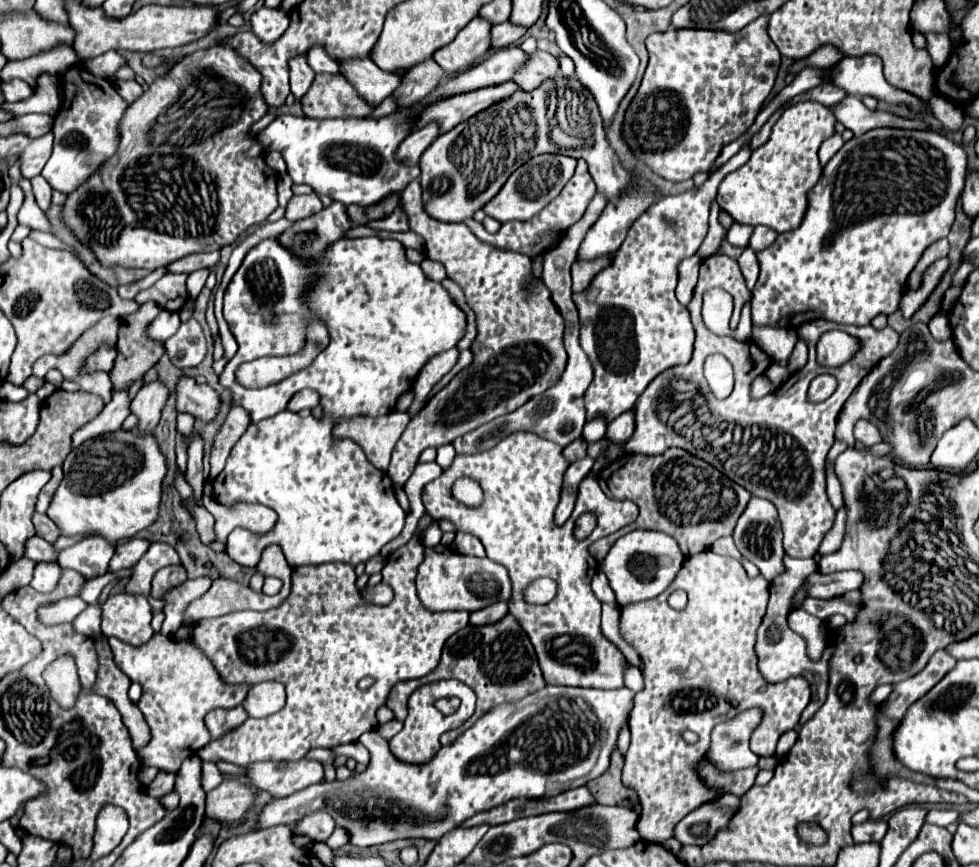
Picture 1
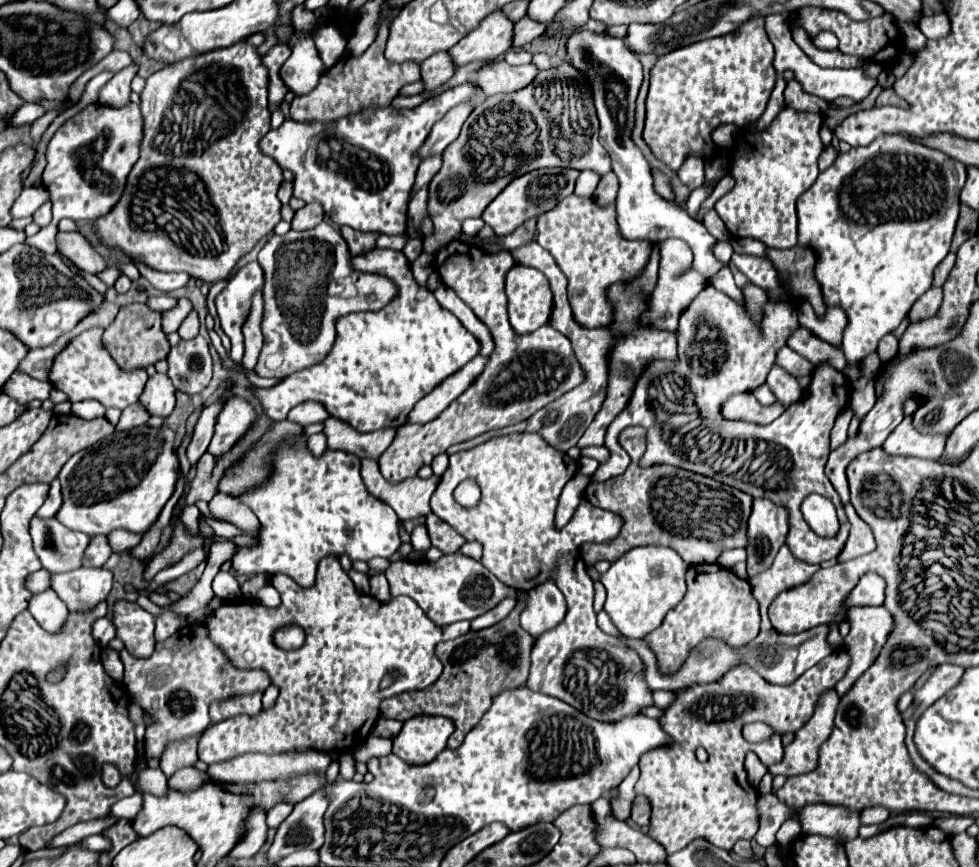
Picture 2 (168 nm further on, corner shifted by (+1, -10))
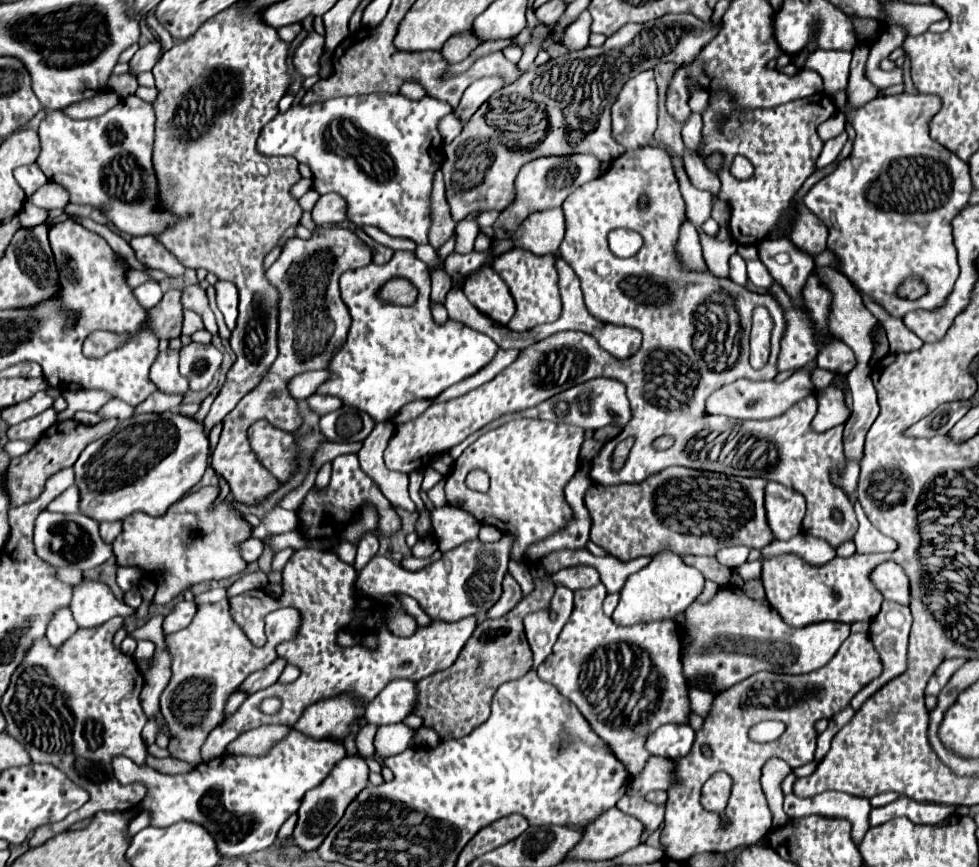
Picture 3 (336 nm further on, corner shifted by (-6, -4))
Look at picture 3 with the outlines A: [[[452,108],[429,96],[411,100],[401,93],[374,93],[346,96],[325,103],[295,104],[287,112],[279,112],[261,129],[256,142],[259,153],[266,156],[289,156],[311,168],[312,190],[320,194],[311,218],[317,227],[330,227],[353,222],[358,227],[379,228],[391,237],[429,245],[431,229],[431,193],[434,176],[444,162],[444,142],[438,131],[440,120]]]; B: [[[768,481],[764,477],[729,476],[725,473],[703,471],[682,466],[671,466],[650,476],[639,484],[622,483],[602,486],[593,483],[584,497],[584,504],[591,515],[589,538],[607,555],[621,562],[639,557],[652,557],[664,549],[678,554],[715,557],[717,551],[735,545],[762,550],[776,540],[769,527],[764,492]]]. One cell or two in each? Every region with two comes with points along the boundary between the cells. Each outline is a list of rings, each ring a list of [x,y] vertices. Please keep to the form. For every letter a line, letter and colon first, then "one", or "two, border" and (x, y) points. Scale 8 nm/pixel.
A: two, border (320, 195), (330, 192), (338, 193), (346, 202), (346, 216), (348, 220)
B: one

